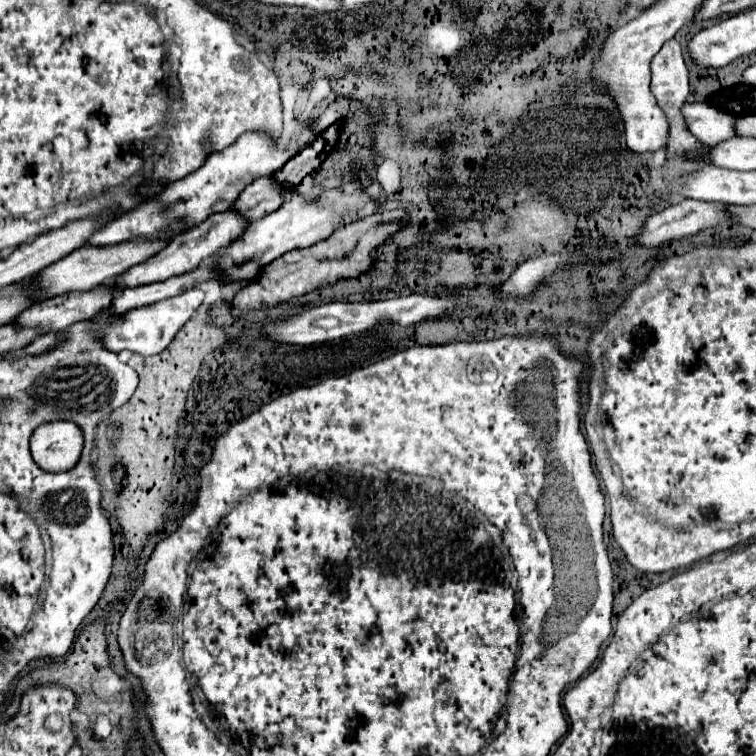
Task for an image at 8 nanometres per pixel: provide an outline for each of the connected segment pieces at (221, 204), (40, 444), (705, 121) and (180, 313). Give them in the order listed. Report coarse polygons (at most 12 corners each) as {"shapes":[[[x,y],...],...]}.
{"shapes":[[[247,131],[89,245],[167,235],[229,211],[295,155]],[[51,421],[31,437],[33,459],[51,473],[79,461],[83,435]],[[685,103],[689,131],[711,147],[739,137],[737,117],[709,103]],[[201,289],[125,313],[97,331],[109,351],[155,355],[203,303]]]}

